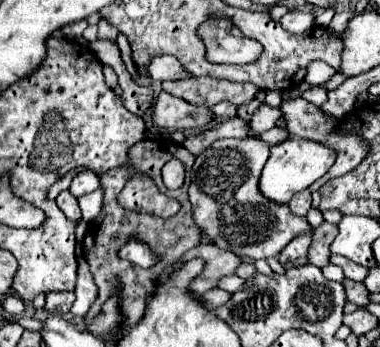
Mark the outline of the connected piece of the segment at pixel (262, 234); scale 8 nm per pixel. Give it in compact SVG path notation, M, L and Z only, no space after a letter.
M227 138L217 140L199 154L191 170L189 200L193 204L195 224L211 242L215 242L215 246L253 260L277 256L297 234L309 230L305 218L293 216L287 206L279 206L259 192L261 166L267 158L269 144L259 138Z

